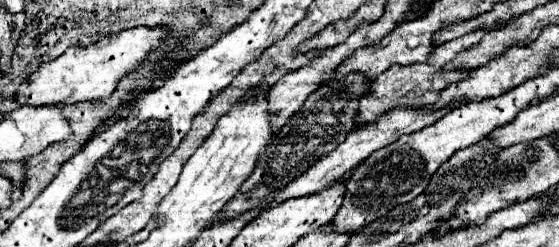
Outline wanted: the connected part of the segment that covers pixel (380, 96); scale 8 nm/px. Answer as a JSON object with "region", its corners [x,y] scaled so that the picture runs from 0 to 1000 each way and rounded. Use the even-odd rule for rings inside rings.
{"region":[[[855,117],[852,134],[837,134],[823,158],[812,158],[812,166],[801,166],[787,190],[780,190],[773,206],[773,231],[766,231],[766,247],[755,247],[755,255],[744,255],[744,263],[701,263],[694,287],[680,296],[680,312],[673,312],[665,336],[662,336],[662,360],[651,377],[651,393],[644,401],[640,433],[644,433],[644,457],[637,466],[637,514],[648,514],[648,506],[662,506],[662,498],[673,498],[687,457],[708,441],[712,425],[721,429],[760,429],[771,433],[784,409],[787,393],[787,360],[794,360],[798,344],[805,344],[809,328],[816,320],[826,320],[826,304],[834,304],[837,287],[809,287],[809,296],[794,296],[791,271],[816,231],[816,215],[823,206],[834,206],[844,174],[855,174],[862,158],[869,126],[866,117]]]}

